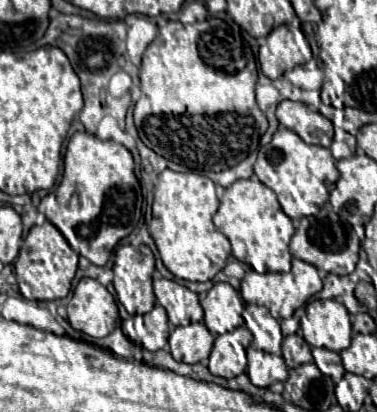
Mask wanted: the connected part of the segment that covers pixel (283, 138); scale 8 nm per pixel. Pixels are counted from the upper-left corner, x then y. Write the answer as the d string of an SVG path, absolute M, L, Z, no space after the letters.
M279 127L271 143L259 149L259 157L255 161L255 175L261 183L275 191L281 209L291 219L315 215L329 201L329 193L339 179L331 151L319 145L305 143L295 131L287 127Z

